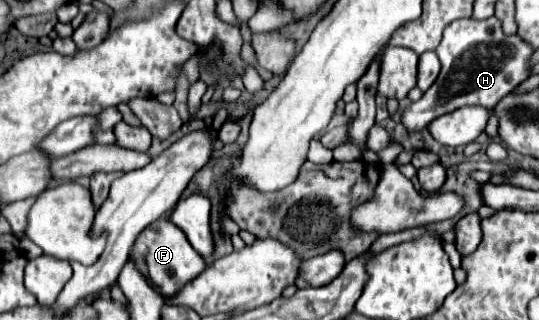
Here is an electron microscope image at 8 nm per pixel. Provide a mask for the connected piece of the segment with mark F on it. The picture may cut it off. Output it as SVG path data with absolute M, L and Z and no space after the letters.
M158 219L152 225L148 225L144 233L140 233L136 245L132 247L132 257L136 257L136 265L140 265L144 277L148 277L148 281L152 281L156 291L164 297L176 295L188 281L198 277L206 267L206 261L200 257L200 253L196 253L196 249L192 249L186 235L168 219Z

